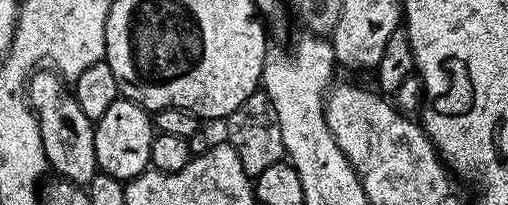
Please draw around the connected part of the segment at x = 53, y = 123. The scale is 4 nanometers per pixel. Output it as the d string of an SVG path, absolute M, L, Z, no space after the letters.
M39 68L28 81L27 100L39 121L41 144L45 148L48 167L55 170L58 177L86 187L100 173L97 152L93 152L95 123L85 116L85 112L81 112L81 104L77 104L72 87L54 69Z

